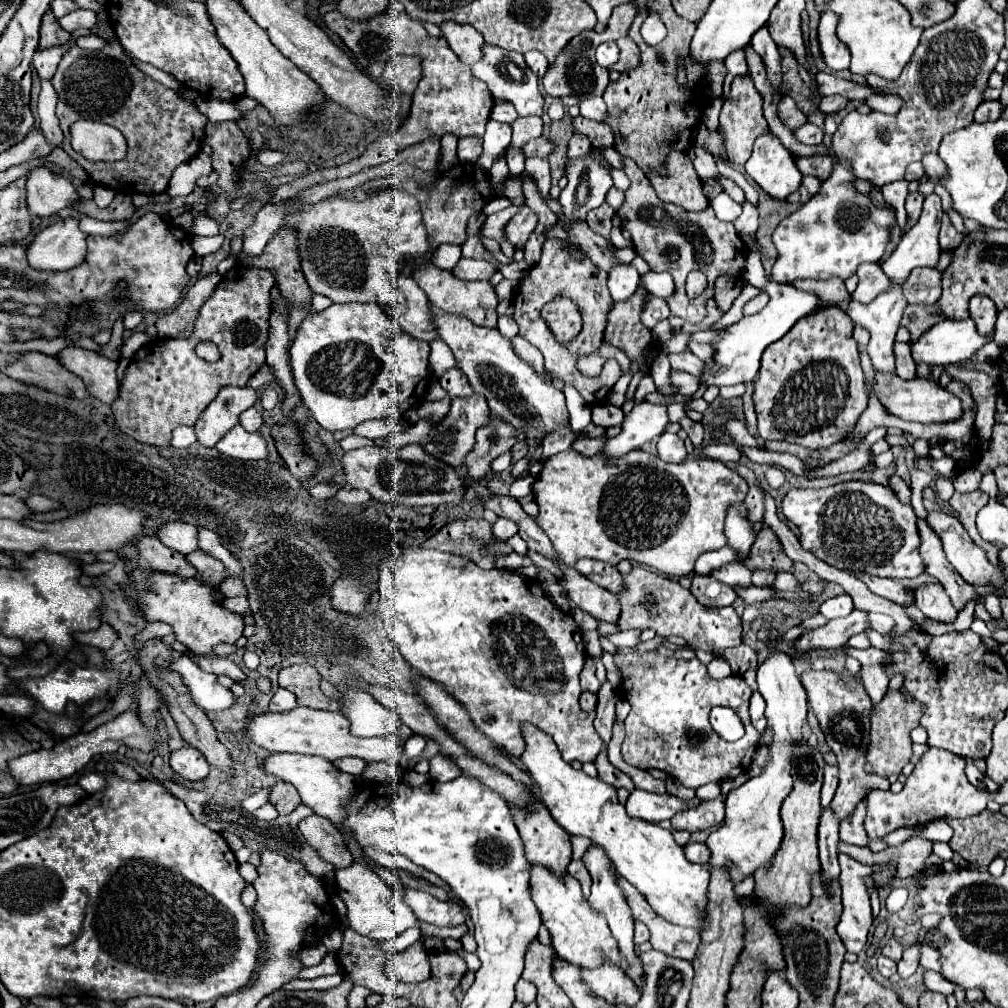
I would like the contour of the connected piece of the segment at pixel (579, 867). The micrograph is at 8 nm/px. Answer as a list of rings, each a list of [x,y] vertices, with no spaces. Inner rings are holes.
[[[572,860],[568,864],[568,874],[572,874],[580,882],[582,894],[584,894],[584,898],[588,898],[590,896],[590,884],[592,884],[592,880],[590,880],[590,874],[588,874],[586,864],[582,860]]]

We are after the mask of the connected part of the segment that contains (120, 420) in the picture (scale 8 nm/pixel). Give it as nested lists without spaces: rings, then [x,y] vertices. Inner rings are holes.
[[[234,266],[228,274],[224,274],[222,284],[218,284],[218,288],[214,290],[214,294],[202,304],[202,308],[200,308],[200,316],[196,318],[194,332],[192,332],[190,338],[186,338],[186,340],[164,340],[164,338],[158,338],[158,340],[152,340],[152,342],[148,342],[146,346],[142,346],[142,348],[132,356],[132,362],[130,362],[130,366],[126,368],[126,374],[124,374],[124,384],[122,384],[122,388],[120,388],[120,394],[118,394],[118,398],[114,400],[114,404],[112,404],[112,412],[114,412],[114,416],[116,416],[116,424],[118,424],[118,428],[120,428],[124,434],[128,434],[128,436],[132,436],[134,440],[144,442],[144,444],[152,444],[152,446],[168,446],[168,444],[172,442],[172,430],[174,430],[176,426],[194,426],[194,422],[198,420],[200,412],[202,412],[202,410],[204,410],[204,408],[216,398],[216,394],[220,392],[220,388],[224,388],[224,386],[238,386],[238,388],[244,388],[244,386],[246,386],[248,378],[250,378],[250,376],[252,376],[252,374],[254,374],[254,372],[266,362],[266,356],[264,356],[264,344],[266,344],[266,338],[268,338],[270,290],[272,290],[272,286],[274,286],[274,278],[270,278],[268,274],[270,274],[270,272],[262,272],[262,270],[250,270],[250,268]],[[202,340],[212,340],[212,342],[220,348],[220,360],[216,360],[216,362],[206,362],[206,360],[200,360],[200,358],[196,356],[194,348],[196,348],[196,344],[202,342]]]

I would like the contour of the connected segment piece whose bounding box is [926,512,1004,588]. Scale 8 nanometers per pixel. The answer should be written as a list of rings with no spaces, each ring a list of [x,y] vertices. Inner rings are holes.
[[[928,512],[926,522],[928,522],[928,526],[934,530],[934,534],[940,538],[948,562],[956,568],[956,572],[958,572],[968,584],[988,584],[988,582],[992,582],[996,588],[1000,588],[1000,586],[1004,584],[1004,578],[1002,578],[1000,568],[996,568],[996,566],[992,566],[992,564],[988,562],[986,552],[984,552],[980,546],[974,544],[974,540],[968,536],[968,532],[964,530],[962,522],[958,520],[958,516],[954,516],[954,514],[944,514],[944,512]]]

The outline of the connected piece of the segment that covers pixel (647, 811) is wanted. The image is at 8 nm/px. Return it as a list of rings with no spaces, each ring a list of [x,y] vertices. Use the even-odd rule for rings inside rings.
[[[634,790],[628,796],[626,802],[626,812],[632,818],[640,818],[646,822],[662,822],[670,820],[674,814],[682,810],[694,810],[702,804],[704,800],[692,798],[692,800],[682,800],[672,794],[650,794],[646,790]]]

